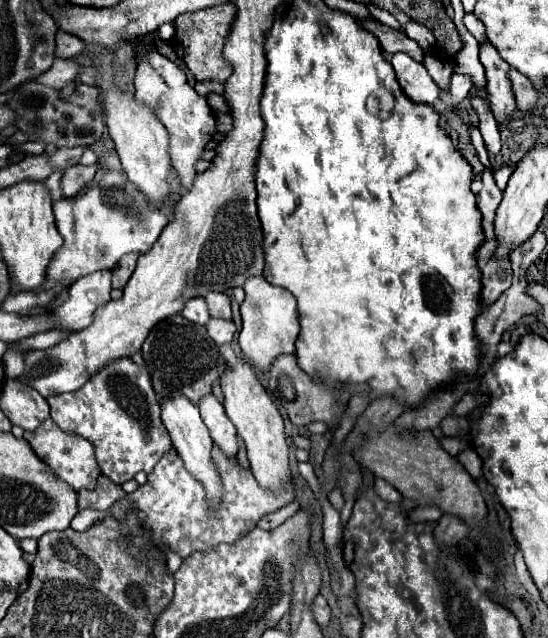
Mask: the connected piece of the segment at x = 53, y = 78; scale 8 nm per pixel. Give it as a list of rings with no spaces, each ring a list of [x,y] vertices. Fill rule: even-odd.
[[[55,60],[51,70],[45,72],[45,76],[39,76],[39,82],[47,84],[47,86],[57,86],[57,88],[63,88],[67,82],[77,80],[77,74],[79,74],[79,66],[73,62],[73,60]]]

